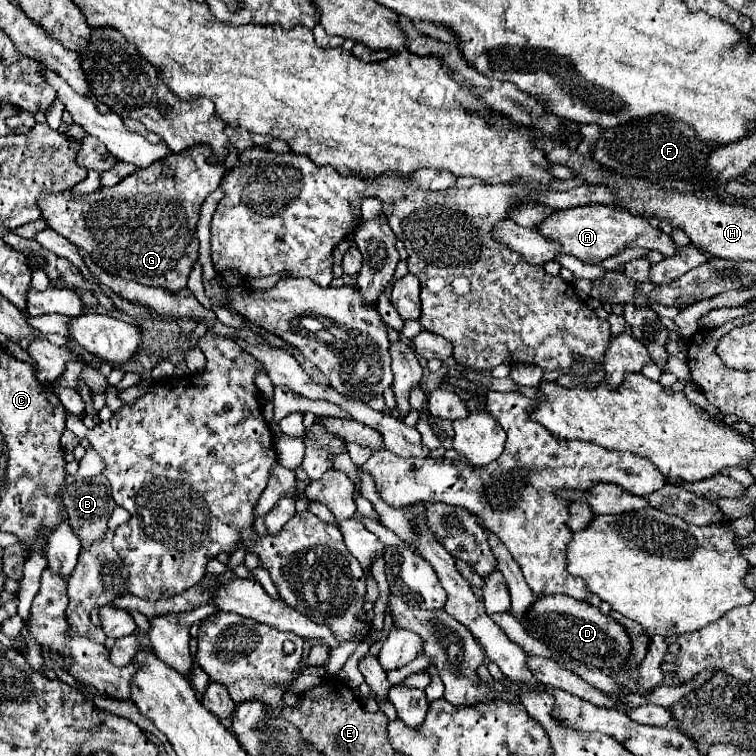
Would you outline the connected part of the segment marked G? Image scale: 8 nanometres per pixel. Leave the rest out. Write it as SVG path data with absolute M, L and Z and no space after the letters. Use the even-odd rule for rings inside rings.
M197 145L189 151L173 153L171 157L165 159L165 163L173 171L173 177L159 179L161 163L153 163L147 169L133 171L115 187L99 189L81 197L71 197L69 191L63 191L59 195L45 195L41 197L39 205L49 227L61 233L63 237L67 237L71 243L77 243L77 247L85 249L93 257L93 261L105 271L129 281L137 281L151 287L165 287L173 293L179 293L187 285L187 277L197 261L199 241L195 227L199 219L199 209L205 197L219 187L225 171L223 163L213 165L207 161L207 157L209 157L209 147Z

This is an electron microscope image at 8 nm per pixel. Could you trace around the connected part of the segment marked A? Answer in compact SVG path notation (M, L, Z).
M583 205L565 211L553 211L553 215L549 215L549 219L541 223L537 231L543 233L547 239L555 239L561 245L563 255L573 255L583 263L601 263L603 259L631 247L645 247L651 251L655 249L667 257L675 251L671 235L661 233L657 227L651 227L647 219L635 217L629 211L611 205Z

